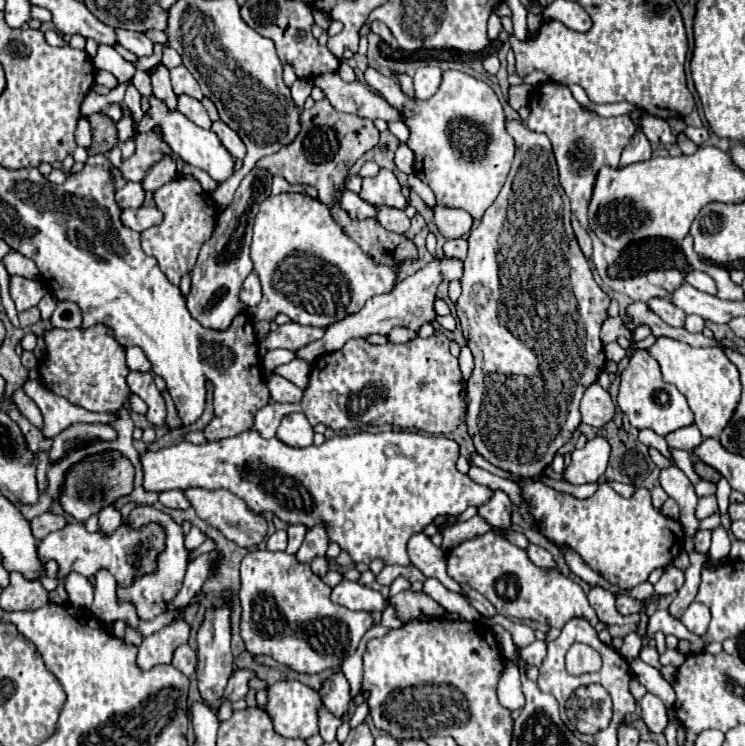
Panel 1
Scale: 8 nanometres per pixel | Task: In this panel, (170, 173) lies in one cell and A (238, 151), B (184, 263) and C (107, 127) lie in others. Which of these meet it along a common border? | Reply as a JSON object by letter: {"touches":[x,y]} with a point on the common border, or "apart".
{"A":"apart","B":{"touches":[165,184]},"C":"apart"}

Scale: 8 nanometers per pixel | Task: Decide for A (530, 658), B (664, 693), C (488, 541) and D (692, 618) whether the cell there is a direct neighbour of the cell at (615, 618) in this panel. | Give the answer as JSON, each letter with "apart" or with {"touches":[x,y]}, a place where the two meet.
{"A":"apart","B":"apart","C":{"touches":[592,608]},"D":"apart"}

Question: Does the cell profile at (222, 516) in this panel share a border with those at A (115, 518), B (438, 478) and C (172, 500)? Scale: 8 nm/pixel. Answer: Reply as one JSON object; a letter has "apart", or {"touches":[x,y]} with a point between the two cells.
{"A":"apart","B":{"touches":[230,492]},"C":{"touches":[187,498]}}

